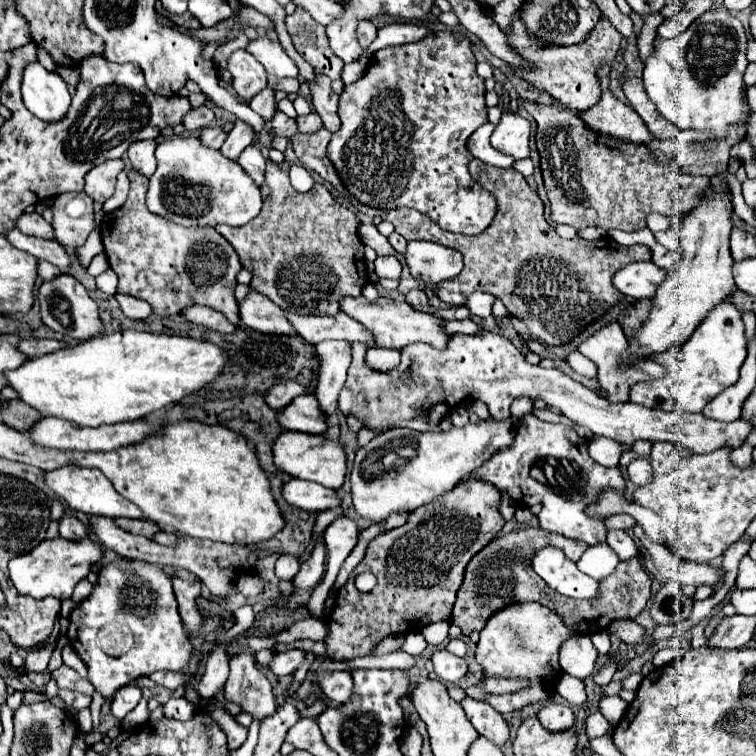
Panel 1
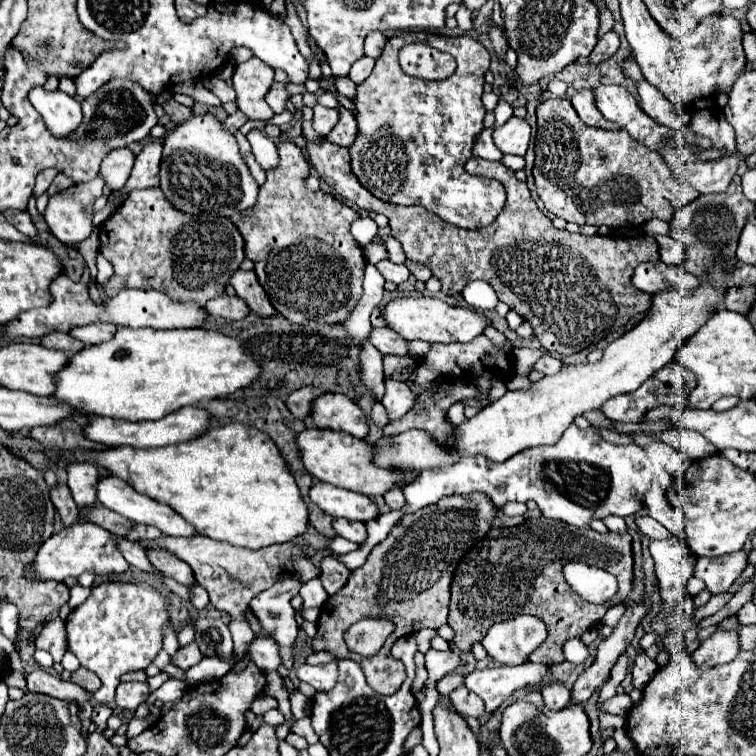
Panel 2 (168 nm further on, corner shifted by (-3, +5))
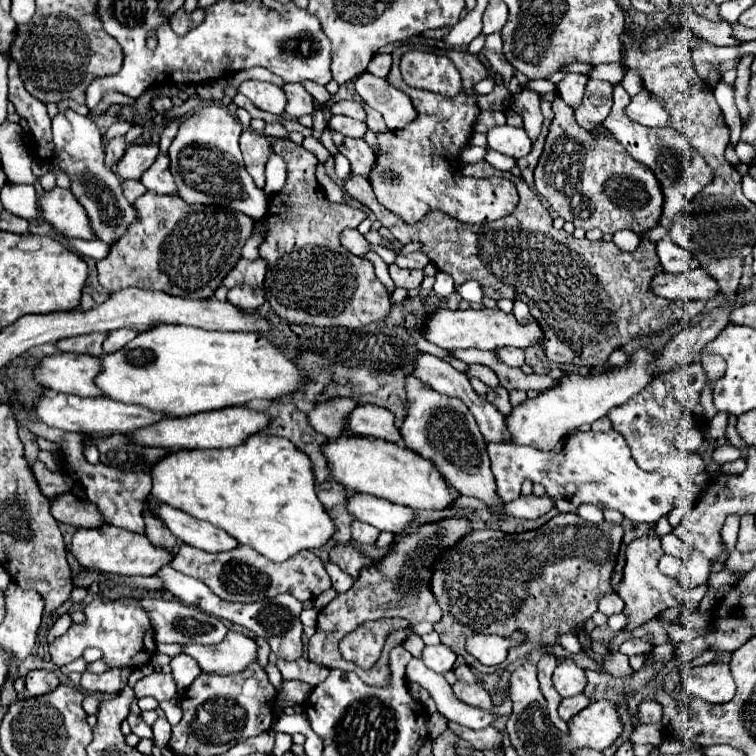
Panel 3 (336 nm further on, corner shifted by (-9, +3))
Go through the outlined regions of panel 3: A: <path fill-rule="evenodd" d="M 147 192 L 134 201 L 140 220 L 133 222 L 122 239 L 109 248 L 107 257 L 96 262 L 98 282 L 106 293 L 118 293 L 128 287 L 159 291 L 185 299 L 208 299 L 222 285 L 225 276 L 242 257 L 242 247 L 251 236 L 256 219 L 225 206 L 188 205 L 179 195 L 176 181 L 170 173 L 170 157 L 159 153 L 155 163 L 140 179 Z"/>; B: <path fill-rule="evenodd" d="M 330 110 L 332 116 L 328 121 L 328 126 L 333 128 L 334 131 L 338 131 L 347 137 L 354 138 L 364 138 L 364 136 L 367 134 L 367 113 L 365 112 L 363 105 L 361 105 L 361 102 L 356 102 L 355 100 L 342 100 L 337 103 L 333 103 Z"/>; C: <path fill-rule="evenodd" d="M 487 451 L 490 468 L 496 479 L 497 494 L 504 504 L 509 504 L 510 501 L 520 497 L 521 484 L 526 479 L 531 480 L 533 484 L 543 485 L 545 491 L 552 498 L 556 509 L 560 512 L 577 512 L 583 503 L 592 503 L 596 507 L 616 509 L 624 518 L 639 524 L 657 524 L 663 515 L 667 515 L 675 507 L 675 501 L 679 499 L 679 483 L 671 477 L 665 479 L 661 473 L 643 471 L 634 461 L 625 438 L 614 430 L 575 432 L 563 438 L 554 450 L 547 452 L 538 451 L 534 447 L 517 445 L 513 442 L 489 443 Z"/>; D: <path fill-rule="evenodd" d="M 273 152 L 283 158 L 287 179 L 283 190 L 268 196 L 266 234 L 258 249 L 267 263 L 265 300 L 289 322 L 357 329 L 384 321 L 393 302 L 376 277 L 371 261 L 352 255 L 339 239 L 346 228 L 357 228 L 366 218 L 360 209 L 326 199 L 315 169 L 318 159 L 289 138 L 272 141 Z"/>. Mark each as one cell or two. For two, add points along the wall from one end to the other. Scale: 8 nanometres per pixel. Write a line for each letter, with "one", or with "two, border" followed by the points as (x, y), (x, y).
A: two, border (148, 191), (162, 193), (175, 194)
B: two, border (332, 115), (342, 114), (365, 122)
C: one
D: one

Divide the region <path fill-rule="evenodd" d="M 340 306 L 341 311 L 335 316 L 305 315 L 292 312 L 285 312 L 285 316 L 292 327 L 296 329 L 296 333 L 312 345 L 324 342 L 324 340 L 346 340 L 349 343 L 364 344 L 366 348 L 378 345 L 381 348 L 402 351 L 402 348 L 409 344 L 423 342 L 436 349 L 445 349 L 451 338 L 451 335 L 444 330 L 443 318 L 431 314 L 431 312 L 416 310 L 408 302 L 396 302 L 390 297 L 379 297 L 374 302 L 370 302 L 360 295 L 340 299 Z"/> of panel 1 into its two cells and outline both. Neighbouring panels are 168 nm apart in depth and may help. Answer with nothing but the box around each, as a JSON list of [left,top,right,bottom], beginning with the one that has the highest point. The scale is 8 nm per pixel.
[[340,295,451,351],[285,311,377,348]]

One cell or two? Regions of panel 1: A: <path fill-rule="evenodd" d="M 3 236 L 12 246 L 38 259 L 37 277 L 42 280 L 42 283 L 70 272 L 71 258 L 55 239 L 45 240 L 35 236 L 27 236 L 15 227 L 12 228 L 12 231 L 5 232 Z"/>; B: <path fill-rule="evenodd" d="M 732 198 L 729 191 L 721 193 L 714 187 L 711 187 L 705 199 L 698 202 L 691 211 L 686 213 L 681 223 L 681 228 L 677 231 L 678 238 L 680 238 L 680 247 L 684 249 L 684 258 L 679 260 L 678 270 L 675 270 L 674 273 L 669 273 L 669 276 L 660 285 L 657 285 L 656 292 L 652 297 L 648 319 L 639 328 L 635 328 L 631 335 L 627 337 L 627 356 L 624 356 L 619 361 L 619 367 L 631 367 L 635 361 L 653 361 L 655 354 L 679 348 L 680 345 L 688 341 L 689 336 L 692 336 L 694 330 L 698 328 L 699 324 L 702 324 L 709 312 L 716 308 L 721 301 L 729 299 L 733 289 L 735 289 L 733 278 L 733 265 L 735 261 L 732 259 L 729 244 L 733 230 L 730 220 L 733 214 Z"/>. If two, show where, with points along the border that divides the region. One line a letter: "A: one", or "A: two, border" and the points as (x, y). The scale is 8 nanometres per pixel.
A: two, border (38, 259), (41, 258), (51, 262), (62, 273)
B: one

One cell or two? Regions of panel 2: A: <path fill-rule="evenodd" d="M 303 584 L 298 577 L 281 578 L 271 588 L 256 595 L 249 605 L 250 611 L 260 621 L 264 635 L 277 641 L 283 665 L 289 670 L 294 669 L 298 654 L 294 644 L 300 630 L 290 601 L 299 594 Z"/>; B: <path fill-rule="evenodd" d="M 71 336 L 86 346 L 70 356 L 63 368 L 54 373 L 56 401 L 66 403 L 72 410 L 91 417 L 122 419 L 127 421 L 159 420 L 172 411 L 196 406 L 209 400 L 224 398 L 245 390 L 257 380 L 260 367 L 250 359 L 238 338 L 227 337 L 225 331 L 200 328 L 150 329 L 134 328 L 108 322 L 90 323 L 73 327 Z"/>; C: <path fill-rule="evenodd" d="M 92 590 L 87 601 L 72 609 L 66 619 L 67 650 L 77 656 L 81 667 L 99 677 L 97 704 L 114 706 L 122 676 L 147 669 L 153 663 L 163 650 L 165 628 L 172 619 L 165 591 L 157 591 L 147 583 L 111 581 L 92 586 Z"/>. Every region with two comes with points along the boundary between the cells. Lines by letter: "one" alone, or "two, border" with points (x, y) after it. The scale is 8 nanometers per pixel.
A: one
B: two, border (116, 326), (114, 335), (109, 340), (86, 346)
C: one

